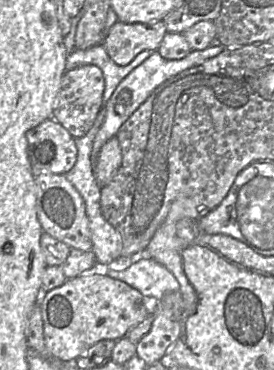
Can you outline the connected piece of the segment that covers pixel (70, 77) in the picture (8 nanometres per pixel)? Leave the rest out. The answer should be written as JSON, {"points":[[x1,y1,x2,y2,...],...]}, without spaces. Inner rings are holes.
{"points":[[83,65,66,71,54,103,52,118,60,123,73,138,84,136,93,126,102,108,104,87,103,73,95,65]]}

